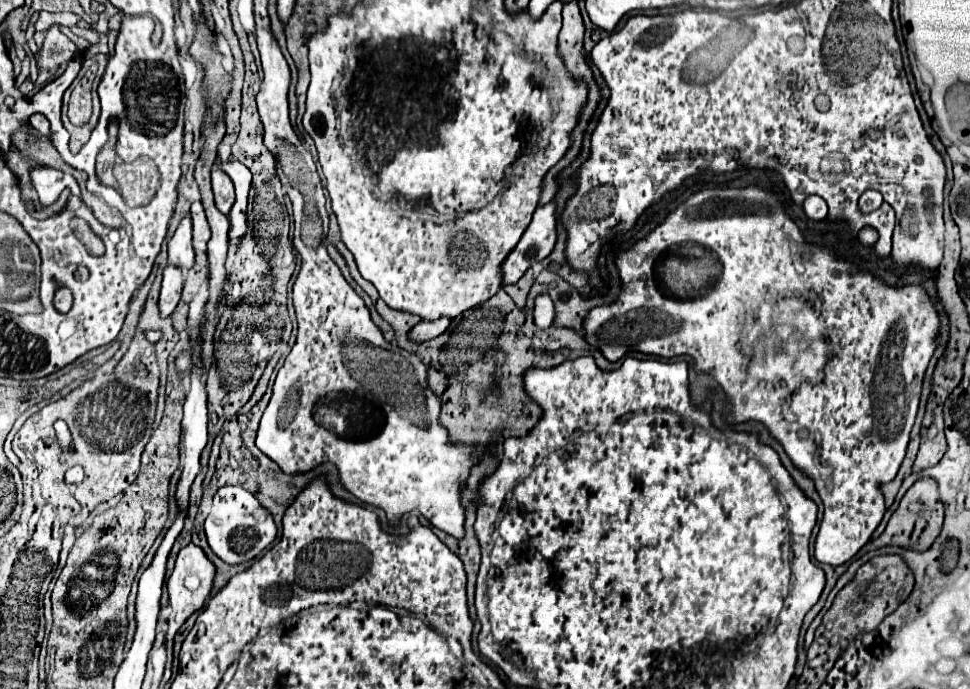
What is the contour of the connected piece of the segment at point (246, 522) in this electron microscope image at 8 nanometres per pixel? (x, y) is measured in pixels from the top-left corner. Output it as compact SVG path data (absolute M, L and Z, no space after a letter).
M223 486L213 498L211 512L205 520L205 534L209 548L227 564L243 564L257 558L277 534L273 516L259 504L259 500L241 486Z

